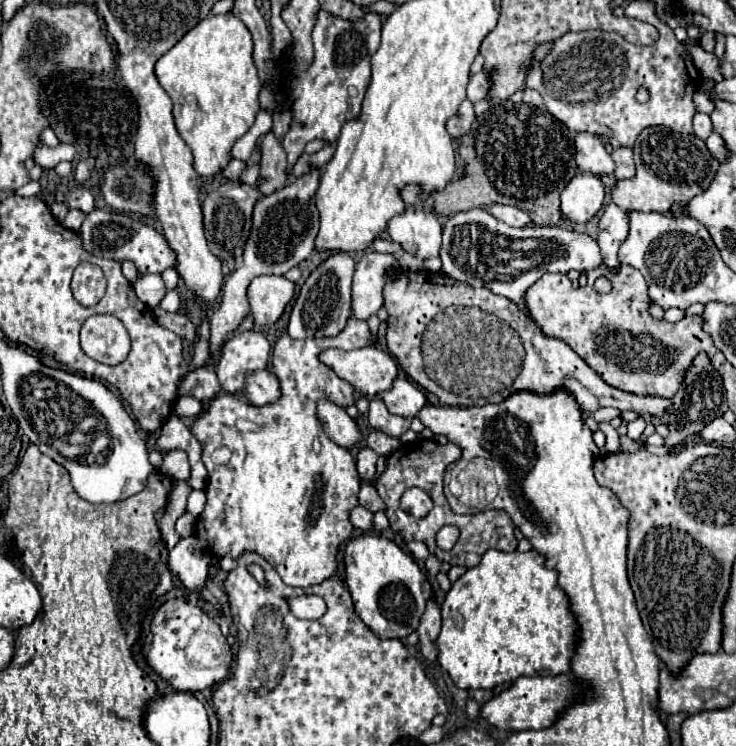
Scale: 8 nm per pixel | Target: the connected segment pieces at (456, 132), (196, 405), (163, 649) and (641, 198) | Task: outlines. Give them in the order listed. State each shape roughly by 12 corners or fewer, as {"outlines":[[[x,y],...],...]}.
{"outlines":[[[463,100],[457,114],[447,120],[455,138],[469,132],[475,120],[473,104]],[[181,396],[175,404],[179,418],[197,418],[203,404],[193,396]],[[183,598],[159,606],[145,662],[175,690],[229,674],[219,624]],[[661,126],[635,140],[621,208],[685,208],[719,170],[701,138]]]}

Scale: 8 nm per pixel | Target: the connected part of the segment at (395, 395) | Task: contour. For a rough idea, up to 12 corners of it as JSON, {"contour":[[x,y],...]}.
{"contour":[[407,378],[379,394],[391,414],[415,418],[425,394]]}

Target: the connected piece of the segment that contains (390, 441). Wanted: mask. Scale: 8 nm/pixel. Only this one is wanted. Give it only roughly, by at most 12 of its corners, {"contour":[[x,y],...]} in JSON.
{"contour":[[371,432],[367,446],[381,456],[389,456],[399,440],[383,432]]}

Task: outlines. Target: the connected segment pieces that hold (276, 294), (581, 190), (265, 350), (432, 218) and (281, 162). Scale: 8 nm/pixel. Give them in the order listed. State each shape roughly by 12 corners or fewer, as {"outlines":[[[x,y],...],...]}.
{"outlines":[[[257,276],[247,288],[255,328],[275,324],[295,284]],[[577,172],[561,192],[561,212],[587,222],[599,212],[599,176]],[[259,332],[235,334],[217,362],[221,388],[243,394],[265,370],[271,346]],[[407,206],[387,232],[403,250],[431,258],[441,248],[435,212]],[[273,132],[261,142],[263,196],[285,186],[287,154]]]}

